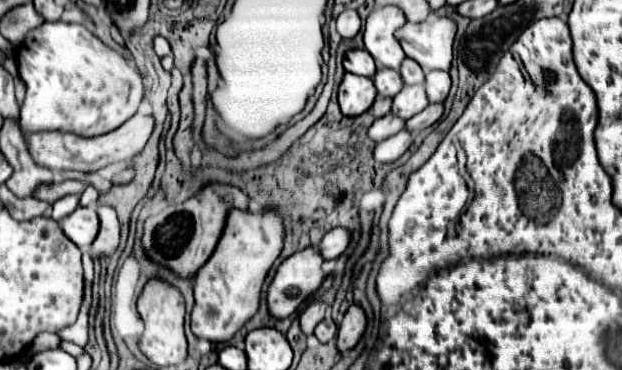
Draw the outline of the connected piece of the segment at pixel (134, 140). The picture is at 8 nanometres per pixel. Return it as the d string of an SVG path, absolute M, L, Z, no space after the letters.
M136 113L126 123L122 123L118 129L98 135L98 137L80 137L80 135L72 135L72 133L64 133L64 131L40 131L40 133L22 131L22 137L24 137L24 143L26 143L28 153L34 159L34 163L54 169L54 171L70 169L70 171L92 173L92 171L100 171L112 163L122 163L122 161L128 161L134 155L138 155L142 151L142 147L146 145L152 129L154 129L154 119L150 115Z

